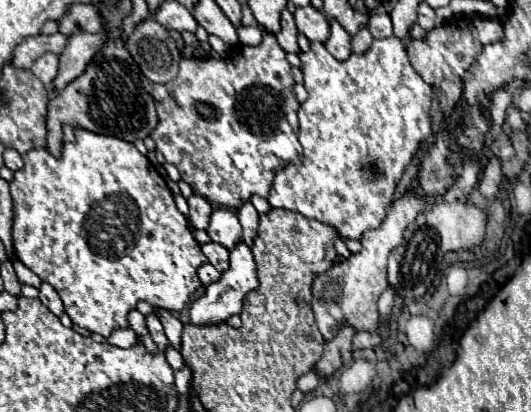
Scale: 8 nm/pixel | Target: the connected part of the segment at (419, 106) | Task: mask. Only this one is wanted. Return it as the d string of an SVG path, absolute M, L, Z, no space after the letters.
M387 37L387 39L375 39L373 41L373 47L363 53L363 55L357 55L353 53L347 61L337 61L327 49L323 43L311 43L311 49L309 53L299 53L301 61L303 61L303 77L305 77L305 89L309 93L309 99L301 105L301 111L299 111L299 143L303 145L303 151L305 151L305 159L301 161L301 165L287 165L283 167L281 171L277 171L275 179L273 179L273 187L269 191L269 197L267 201L271 203L271 207L283 207L287 211L299 211L301 215L309 217L309 219L317 219L317 221L323 221L323 223L329 223L333 225L339 235L343 239L359 239L365 231L369 229L377 229L381 225L381 221L385 219L385 213L393 201L393 193L395 193L395 187L405 171L405 167L411 163L415 151L419 149L419 145L425 141L425 137L431 133L431 119L429 119L429 109L431 109L431 97L433 97L433 87L429 83L425 83L421 79L421 75L411 67L409 59L407 59L407 53L405 53L405 45L397 39L397 37Z

